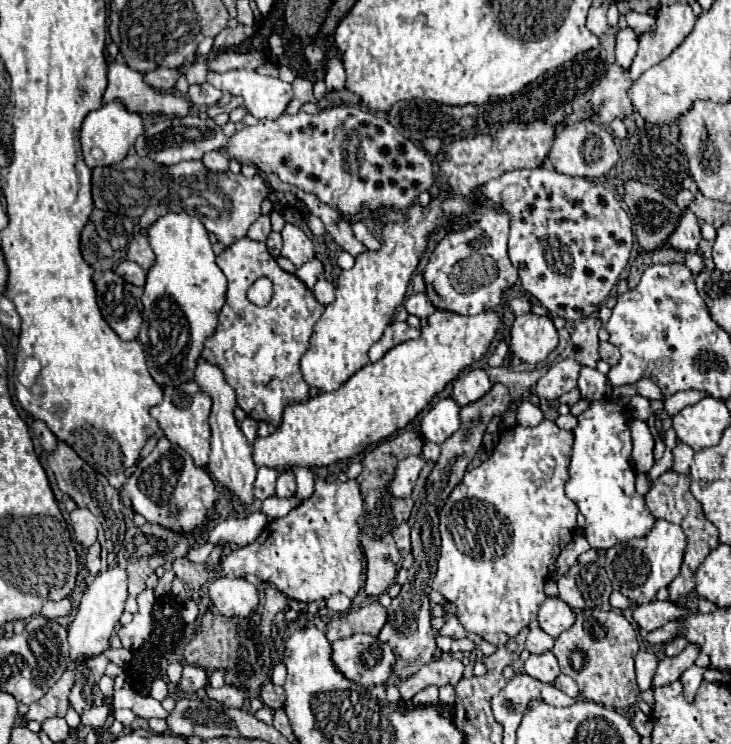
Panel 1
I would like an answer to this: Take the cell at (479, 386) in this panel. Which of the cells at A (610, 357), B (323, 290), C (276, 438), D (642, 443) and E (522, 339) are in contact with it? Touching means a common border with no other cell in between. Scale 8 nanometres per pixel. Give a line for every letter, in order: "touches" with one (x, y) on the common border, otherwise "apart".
A: apart
B: apart
C: touches (463, 372)
D: apart
E: apart

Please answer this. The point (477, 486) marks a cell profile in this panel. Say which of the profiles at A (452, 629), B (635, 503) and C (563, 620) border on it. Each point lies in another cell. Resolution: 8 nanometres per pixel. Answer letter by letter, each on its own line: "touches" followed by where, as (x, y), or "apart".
A: touches (461, 624)
B: touches (569, 475)
C: touches (539, 607)

